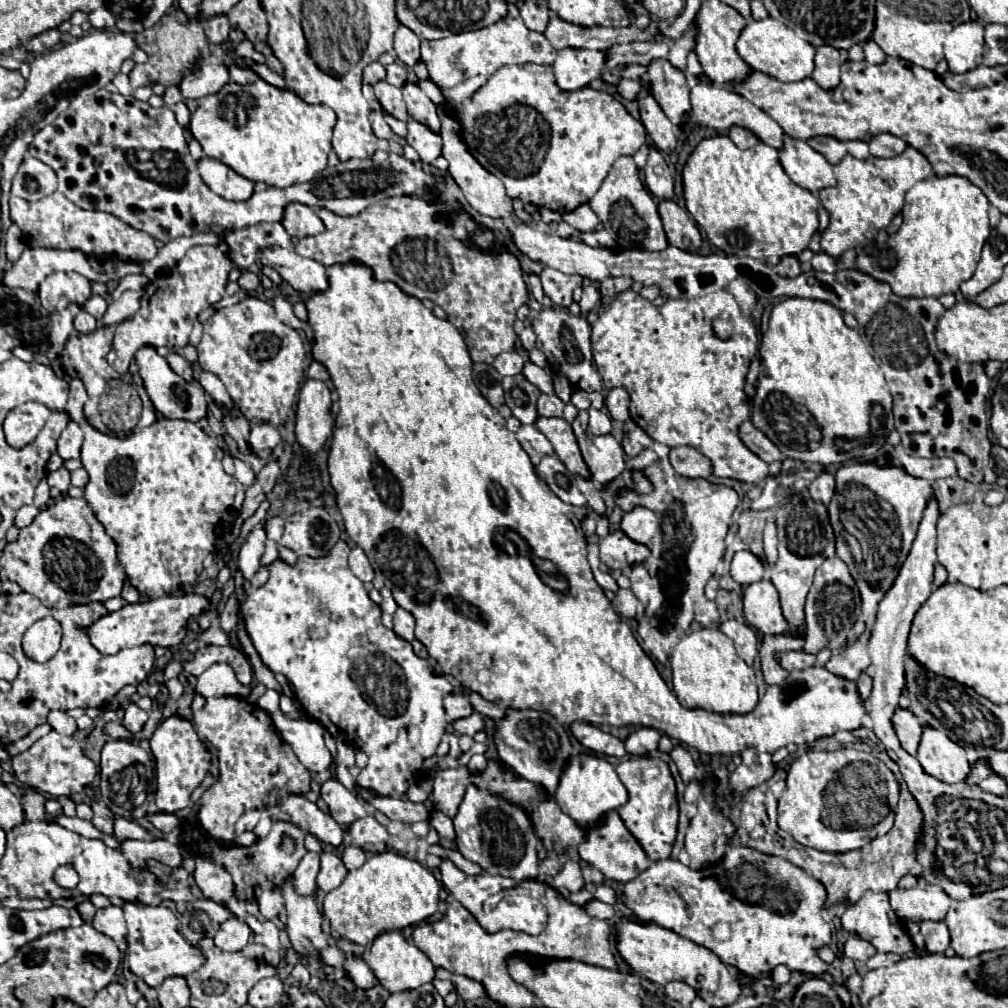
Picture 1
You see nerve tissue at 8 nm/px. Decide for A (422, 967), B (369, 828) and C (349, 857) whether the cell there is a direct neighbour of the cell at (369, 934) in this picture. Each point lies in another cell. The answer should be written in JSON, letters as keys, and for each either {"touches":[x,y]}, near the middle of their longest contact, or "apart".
{"A":{"touches":[383,932]},"B":{"touches":[378,852]},"C":{"touches":[360,866]}}

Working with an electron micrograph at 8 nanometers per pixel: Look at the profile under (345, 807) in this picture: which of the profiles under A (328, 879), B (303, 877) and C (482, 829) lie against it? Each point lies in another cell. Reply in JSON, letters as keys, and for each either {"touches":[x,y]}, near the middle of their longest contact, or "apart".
{"A":"apart","B":"apart","C":"apart"}

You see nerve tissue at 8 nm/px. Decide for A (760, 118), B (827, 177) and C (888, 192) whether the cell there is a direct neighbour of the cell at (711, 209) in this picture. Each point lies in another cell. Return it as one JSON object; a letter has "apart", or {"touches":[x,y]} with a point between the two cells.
{"A":{"touches":[769,145]},"B":{"touches":[789,177]},"C":{"touches":[819,201]}}

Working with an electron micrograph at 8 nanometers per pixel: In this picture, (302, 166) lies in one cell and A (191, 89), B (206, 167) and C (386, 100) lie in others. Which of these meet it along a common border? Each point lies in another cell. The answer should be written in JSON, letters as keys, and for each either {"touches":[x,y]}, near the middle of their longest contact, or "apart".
{"A":{"touches":[215,92]},"B":{"touches":[230,168]},"C":"apart"}

